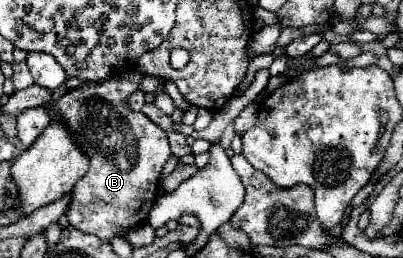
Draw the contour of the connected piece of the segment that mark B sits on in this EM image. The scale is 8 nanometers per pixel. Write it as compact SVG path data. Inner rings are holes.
M134 70L126 78L108 78L100 84L70 90L52 106L52 112L64 118L90 158L90 170L74 186L72 204L66 212L68 222L80 232L94 234L104 242L110 242L116 234L126 236L130 228L136 228L148 218L158 194L164 162L172 156L168 134L142 112L128 108L128 96L138 90L140 80L142 74Z

